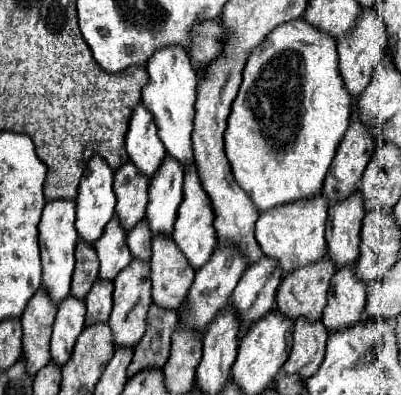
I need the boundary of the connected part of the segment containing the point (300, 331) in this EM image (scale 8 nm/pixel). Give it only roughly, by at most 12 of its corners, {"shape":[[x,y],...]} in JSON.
{"shape":[[296,319],[294,345],[282,369],[312,377],[324,359],[322,321]]}

